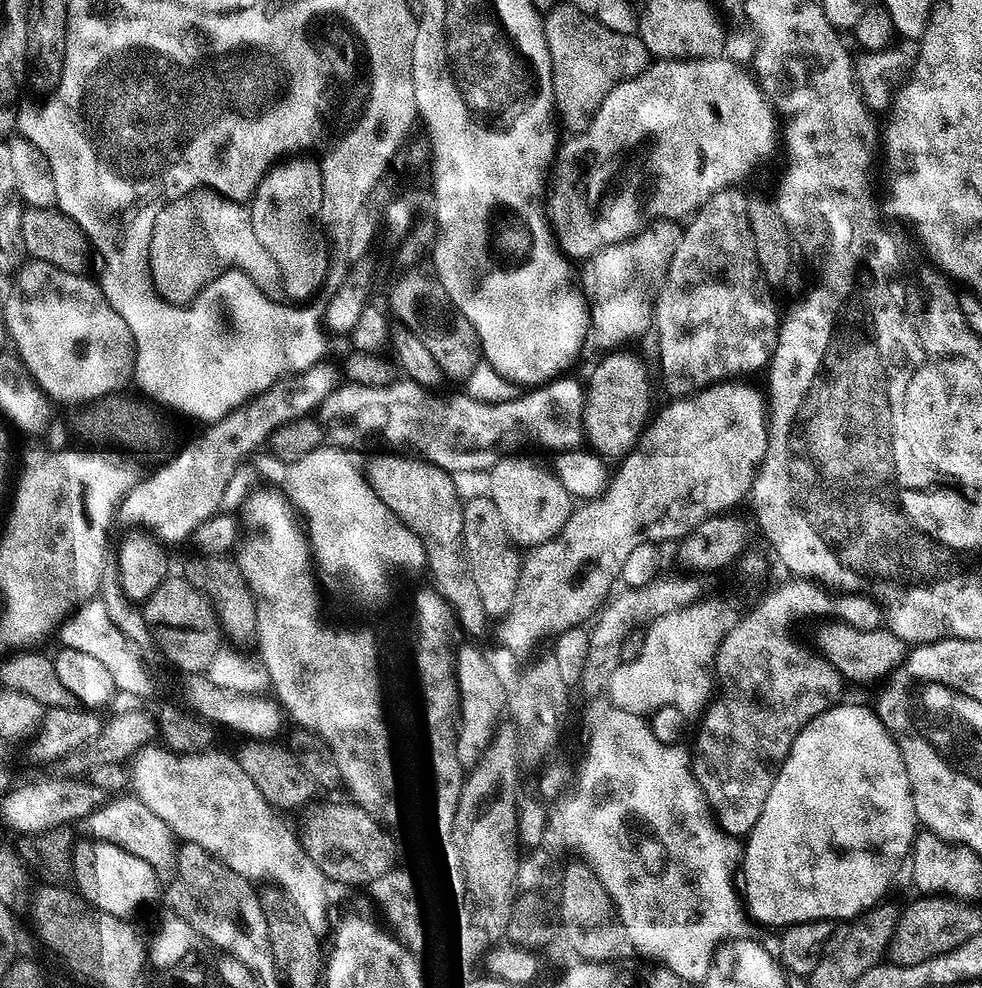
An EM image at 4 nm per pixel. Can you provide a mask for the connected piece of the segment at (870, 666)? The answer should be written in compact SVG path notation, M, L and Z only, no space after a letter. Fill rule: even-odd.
M839 618L829 619L821 624L824 625L816 632L815 651L828 660L830 666L834 666L848 682L852 680L883 681L891 676L892 671L904 661L910 651L909 645L905 644L902 638L898 638L898 634L894 634L887 626L862 630L850 626Z

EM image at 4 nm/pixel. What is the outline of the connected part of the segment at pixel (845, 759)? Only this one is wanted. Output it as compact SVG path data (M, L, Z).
M842 702L828 708L799 732L790 754L784 760L783 766L780 767L779 774L775 776L770 795L760 815L760 821L754 825L746 838L741 855L740 876L742 879L742 900L746 905L747 915L751 919L753 916L760 924L769 924L770 927L779 928L779 930L815 920L842 922L848 918L850 918L849 920L855 919L875 907L885 897L883 895L888 890L898 864L911 851L917 831L918 821L914 810L912 787L909 784L905 762L895 737L886 730L880 717L869 705L866 707Z

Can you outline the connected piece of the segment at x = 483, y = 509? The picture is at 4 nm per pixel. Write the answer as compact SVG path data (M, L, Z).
M487 494L476 496L464 504L464 552L468 555L474 582L478 582L478 591L482 594L482 606L486 606L489 617L507 616L518 598L522 556L506 534L506 522L502 522L498 506L494 506Z

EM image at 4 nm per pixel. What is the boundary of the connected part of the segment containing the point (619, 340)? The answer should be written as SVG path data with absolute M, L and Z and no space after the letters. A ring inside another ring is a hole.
M658 220L655 224L649 224L636 236L631 236L629 240L604 248L583 265L582 288L590 301L590 335L586 340L589 349L591 347L604 348L603 350L619 349L621 346L627 345L624 344L627 340L636 340L647 328L649 331L653 327L656 294L660 281L664 279L668 269L670 258L676 249L674 237L677 232L677 221Z

